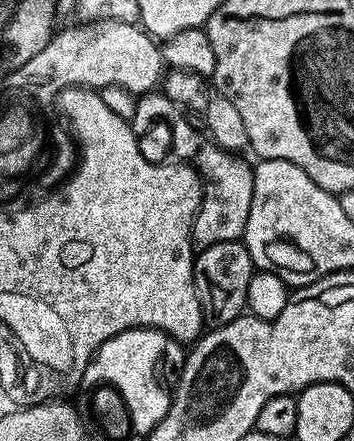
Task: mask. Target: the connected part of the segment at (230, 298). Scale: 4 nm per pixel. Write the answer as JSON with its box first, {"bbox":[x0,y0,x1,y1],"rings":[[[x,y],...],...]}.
{"bbox":[193,241,254,327],"rings":[[[223,241],[219,245],[203,247],[196,252],[193,276],[206,324],[222,327],[243,314],[246,310],[247,285],[251,285],[254,270],[253,258],[241,241]]]}

